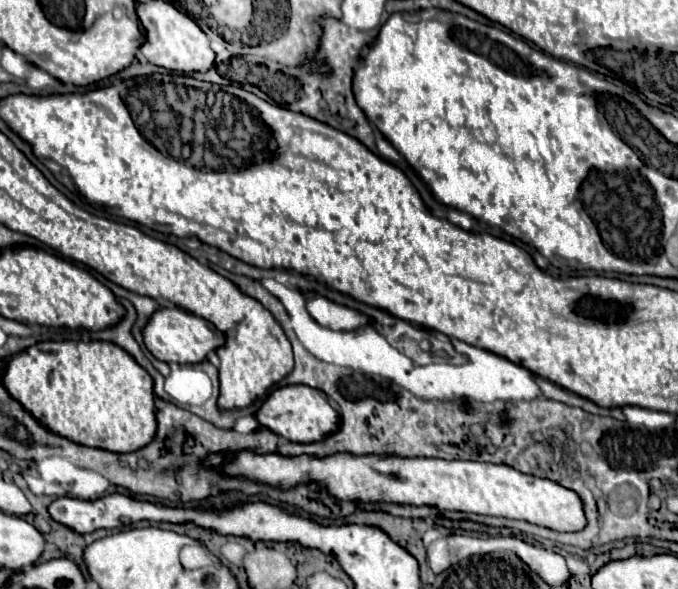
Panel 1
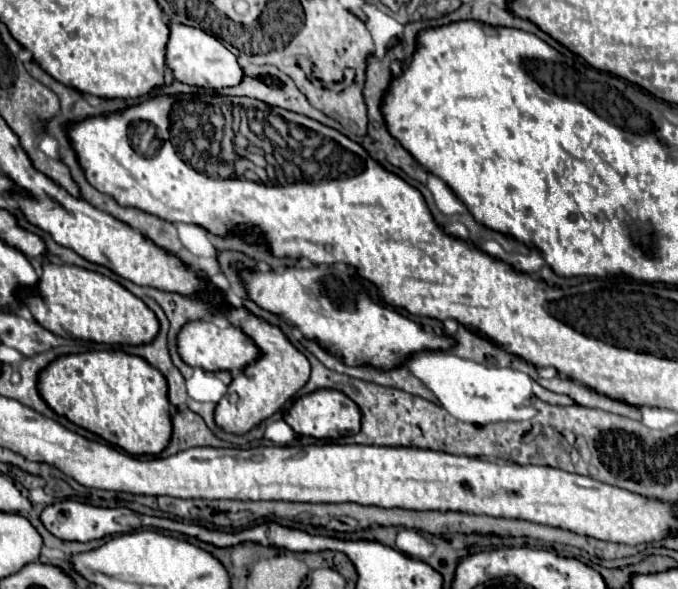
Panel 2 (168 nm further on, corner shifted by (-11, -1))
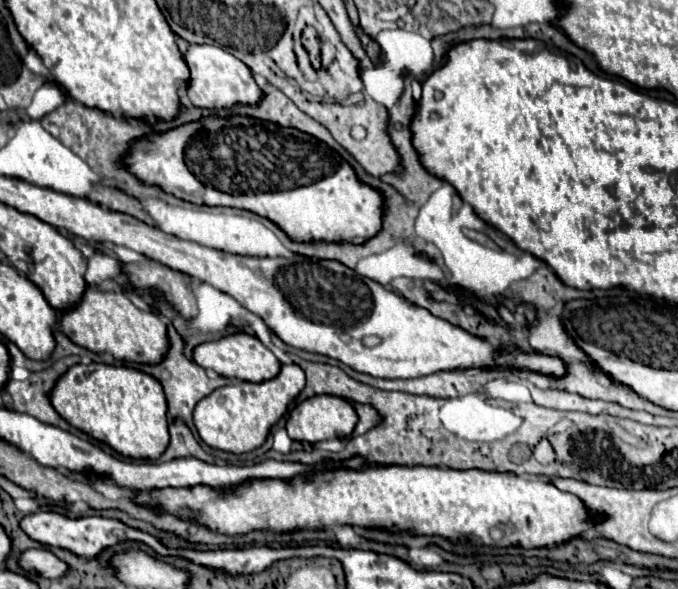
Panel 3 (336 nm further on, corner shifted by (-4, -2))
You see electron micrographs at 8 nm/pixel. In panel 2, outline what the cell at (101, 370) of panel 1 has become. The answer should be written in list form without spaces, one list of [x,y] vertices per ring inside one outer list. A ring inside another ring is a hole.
[[[89,351],[57,357],[39,373],[37,389],[57,415],[65,415],[129,455],[159,455],[171,439],[167,381],[137,355]]]

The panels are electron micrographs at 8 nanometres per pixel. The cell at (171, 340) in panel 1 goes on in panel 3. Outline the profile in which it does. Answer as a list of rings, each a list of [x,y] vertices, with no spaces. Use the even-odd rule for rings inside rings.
[[[232,334],[226,338],[220,338],[216,342],[206,342],[200,344],[194,350],[194,360],[206,368],[206,370],[214,370],[220,376],[228,376],[228,378],[240,378],[246,382],[264,382],[264,380],[272,380],[280,374],[282,362],[272,354],[272,350],[268,350],[256,336],[250,334]]]

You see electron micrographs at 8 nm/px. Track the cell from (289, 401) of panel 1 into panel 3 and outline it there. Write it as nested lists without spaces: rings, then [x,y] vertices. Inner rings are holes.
[[[322,394],[322,396],[314,396],[314,398],[308,398],[302,404],[298,404],[290,412],[290,418],[286,422],[286,430],[288,430],[288,436],[292,440],[316,444],[316,442],[322,442],[322,440],[350,436],[356,422],[358,422],[358,416],[356,416],[356,412],[354,412],[354,408],[352,408],[352,404],[348,400],[338,398],[338,396]]]

